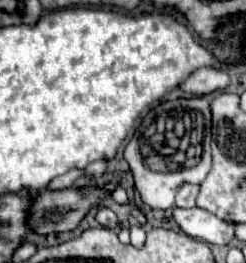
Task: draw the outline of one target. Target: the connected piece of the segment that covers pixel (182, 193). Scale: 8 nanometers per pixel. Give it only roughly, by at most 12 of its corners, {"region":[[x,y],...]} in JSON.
{"region":[[182,185],[176,193],[176,207],[196,205],[198,185]]}

